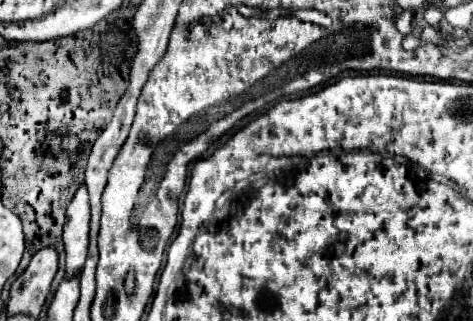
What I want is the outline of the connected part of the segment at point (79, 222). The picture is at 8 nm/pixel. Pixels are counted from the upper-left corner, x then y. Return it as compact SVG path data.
M79 185L75 197L71 199L67 207L67 223L63 231L63 243L65 243L65 275L75 275L87 257L89 247L89 193L85 185Z

